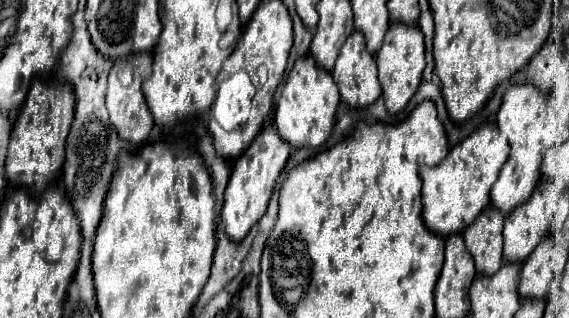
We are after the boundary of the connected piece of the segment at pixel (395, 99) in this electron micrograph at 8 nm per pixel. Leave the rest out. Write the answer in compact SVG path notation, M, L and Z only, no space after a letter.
M401 22L391 24L385 34L383 46L375 58L377 58L377 68L379 68L379 82L383 86L385 106L391 114L397 114L415 94L421 82L423 68L425 68L425 42L423 42L423 34L419 26L407 26Z

